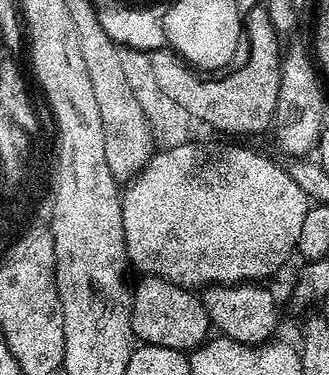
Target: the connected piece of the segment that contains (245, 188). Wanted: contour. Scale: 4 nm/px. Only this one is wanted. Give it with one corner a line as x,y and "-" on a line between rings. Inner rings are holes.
191,142
153,153
144,169
127,183
128,190
126,186
122,194
122,220
129,263
144,270
140,272
145,275
167,278
185,288
264,280
294,254
310,199
283,165
280,167
274,159
256,150
200,145

